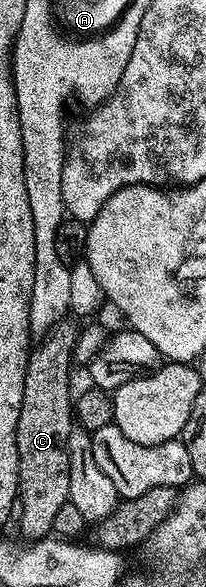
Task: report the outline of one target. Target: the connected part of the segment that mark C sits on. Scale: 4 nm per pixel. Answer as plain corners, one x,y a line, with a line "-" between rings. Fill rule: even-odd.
73,318
55,322
51,330
32,345
23,382
23,406
17,423
17,486
19,489
19,516
21,532
25,538
45,538
55,526
57,511
69,503
71,466
69,465
69,439
75,426
75,399
68,385
68,372
75,365
74,352
82,334
82,325

